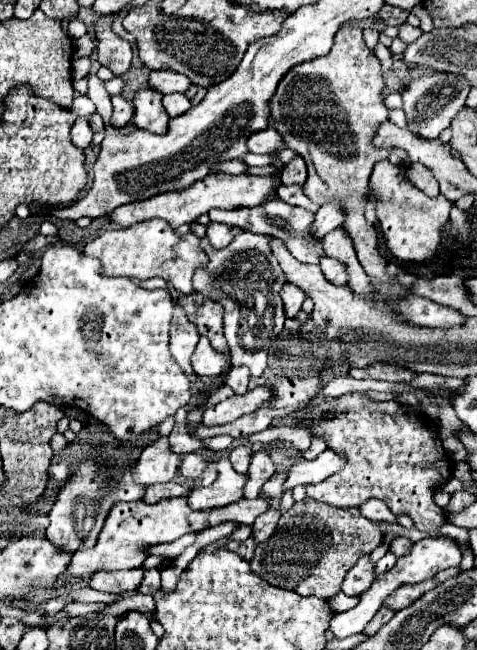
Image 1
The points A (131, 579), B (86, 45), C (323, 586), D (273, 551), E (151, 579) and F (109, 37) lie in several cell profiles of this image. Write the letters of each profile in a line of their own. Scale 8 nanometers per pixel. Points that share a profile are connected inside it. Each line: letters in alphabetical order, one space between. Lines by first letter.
A
B
C D
E
F

